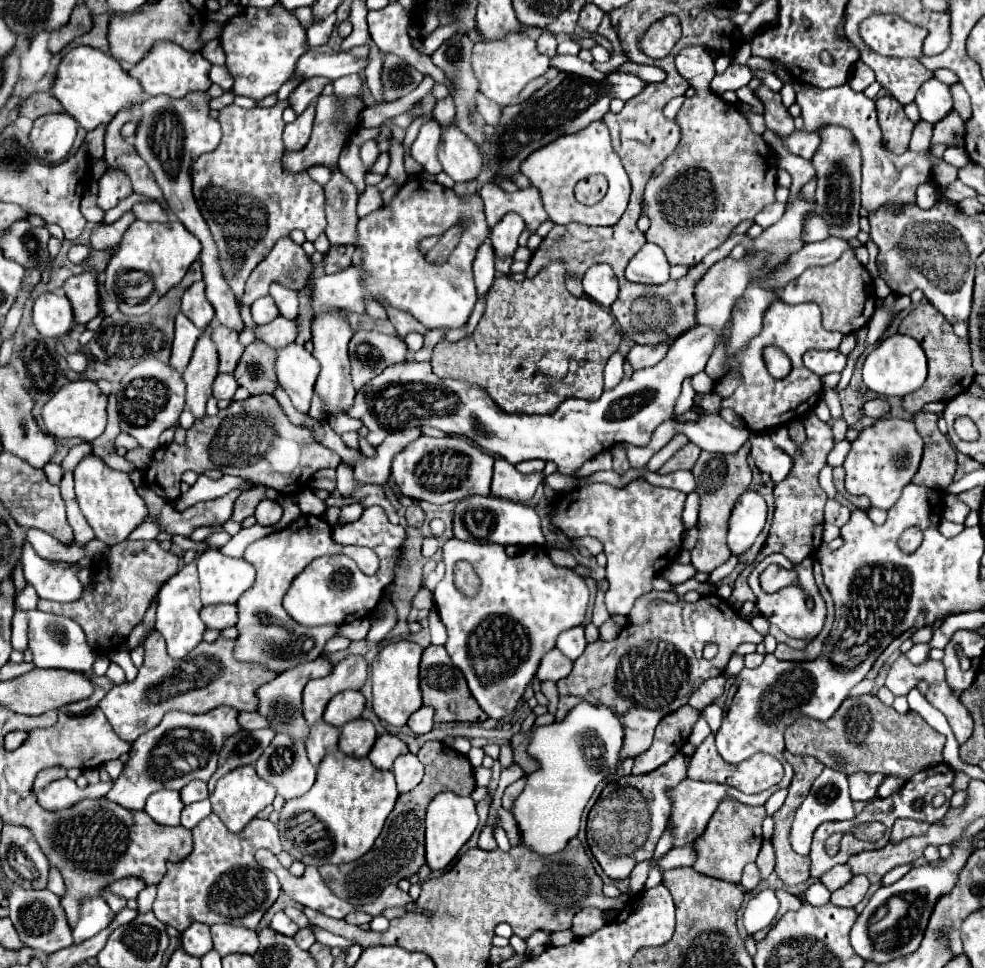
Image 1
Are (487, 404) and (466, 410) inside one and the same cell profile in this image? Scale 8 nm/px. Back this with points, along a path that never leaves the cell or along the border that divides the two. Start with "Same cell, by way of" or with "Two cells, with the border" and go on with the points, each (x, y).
Same cell, by way of (475, 405)

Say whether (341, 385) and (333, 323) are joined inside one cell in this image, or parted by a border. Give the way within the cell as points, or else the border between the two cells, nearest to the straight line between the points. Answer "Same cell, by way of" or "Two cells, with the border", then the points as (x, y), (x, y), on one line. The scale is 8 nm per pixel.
Same cell, by way of (330, 354)

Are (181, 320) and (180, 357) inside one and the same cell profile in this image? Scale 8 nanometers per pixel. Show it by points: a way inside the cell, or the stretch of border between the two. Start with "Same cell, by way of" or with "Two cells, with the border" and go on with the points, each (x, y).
Same cell, by way of (188, 338)

